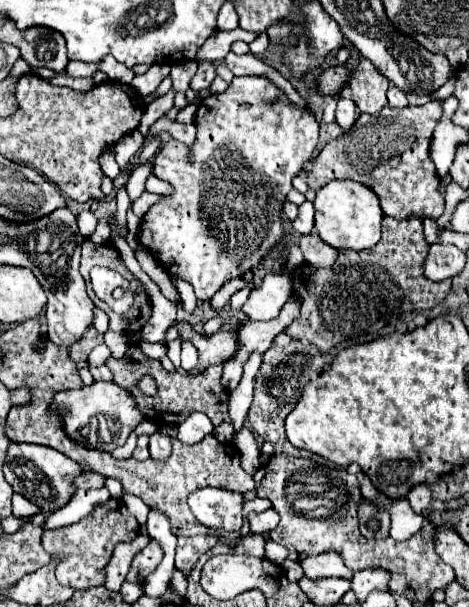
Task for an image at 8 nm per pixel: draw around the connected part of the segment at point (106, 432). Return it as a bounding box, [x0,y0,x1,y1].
[53,381,145,451]

